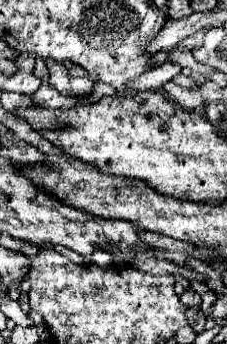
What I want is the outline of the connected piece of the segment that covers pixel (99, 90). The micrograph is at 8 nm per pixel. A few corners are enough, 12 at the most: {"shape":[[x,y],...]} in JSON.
{"shape":[[97,83],[85,101],[95,103],[103,95],[115,95],[115,89]]}

